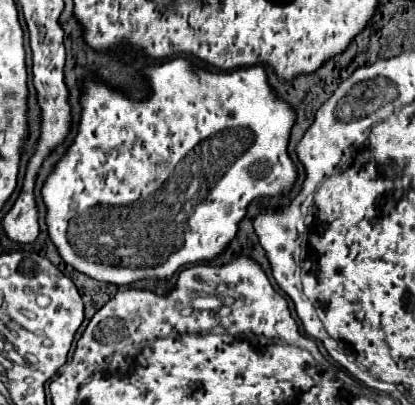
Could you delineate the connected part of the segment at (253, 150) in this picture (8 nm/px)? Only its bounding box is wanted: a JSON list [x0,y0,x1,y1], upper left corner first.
[41,58,297,286]

